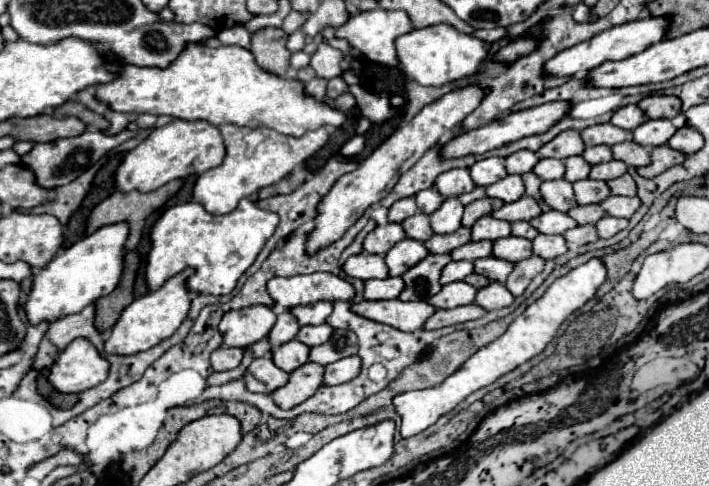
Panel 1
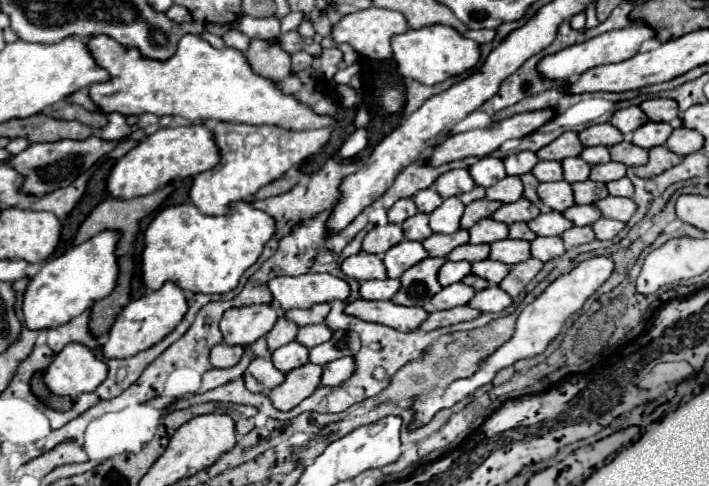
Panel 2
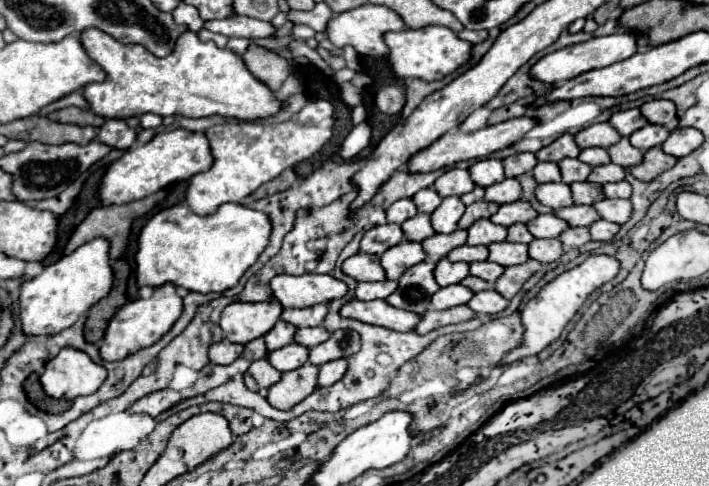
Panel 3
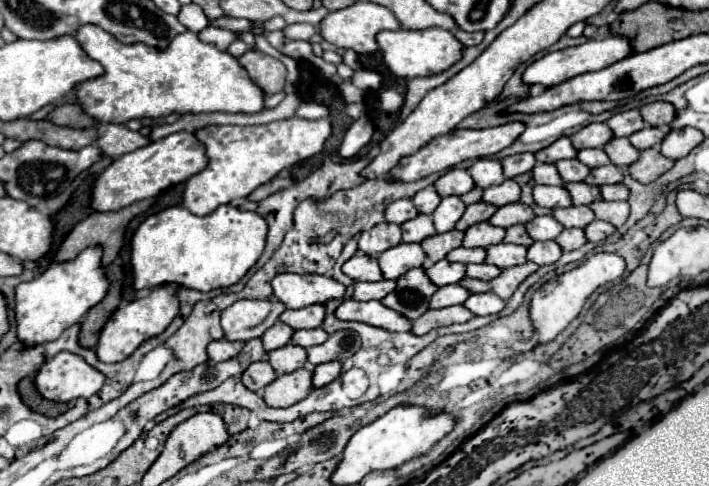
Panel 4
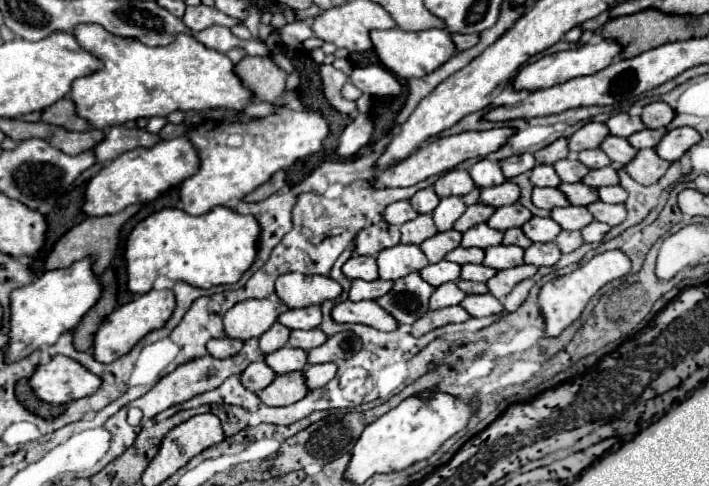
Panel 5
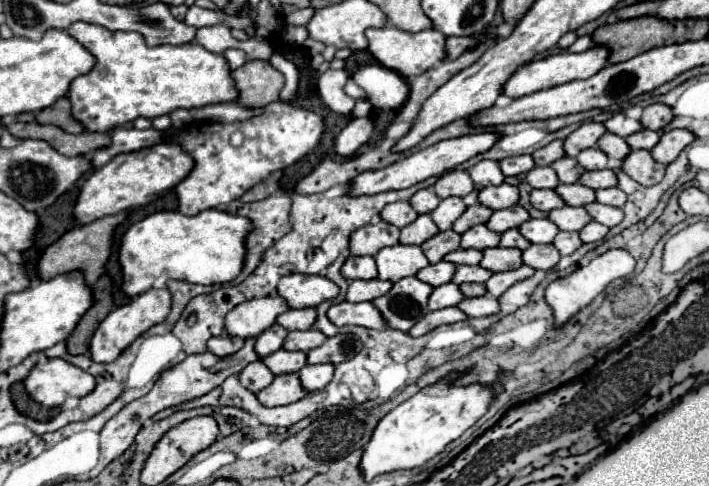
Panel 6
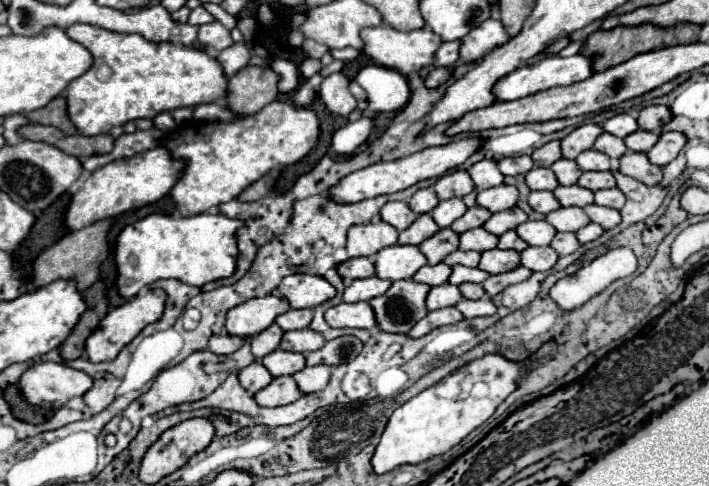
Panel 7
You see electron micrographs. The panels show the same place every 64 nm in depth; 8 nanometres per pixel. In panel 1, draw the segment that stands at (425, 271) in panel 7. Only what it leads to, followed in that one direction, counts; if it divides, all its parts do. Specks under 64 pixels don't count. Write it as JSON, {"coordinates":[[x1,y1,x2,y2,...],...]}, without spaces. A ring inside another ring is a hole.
{"coordinates":[[460,260,460,262,450,262,444,266,440,282,442,284,450,284,450,282,458,282,464,280,468,274,474,272,474,264,468,260]]}

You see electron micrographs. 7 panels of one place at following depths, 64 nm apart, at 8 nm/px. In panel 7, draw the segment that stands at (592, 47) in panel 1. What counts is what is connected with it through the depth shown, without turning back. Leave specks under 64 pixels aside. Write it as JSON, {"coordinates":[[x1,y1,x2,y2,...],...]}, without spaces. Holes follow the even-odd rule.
{"coordinates":[[554,54,554,56,546,56,542,60,536,60,528,66,524,66,524,68,518,68,518,70,510,72,508,76,500,78,494,84,492,94,496,96,498,102,510,102,510,100,518,100,518,98,524,98,524,96,532,96,536,92,542,92,542,90,548,90,548,88,554,88,554,86,568,86,568,84,580,82,580,80,586,80,588,76,592,76,592,58,582,56,582,54,562,58,562,56]]}

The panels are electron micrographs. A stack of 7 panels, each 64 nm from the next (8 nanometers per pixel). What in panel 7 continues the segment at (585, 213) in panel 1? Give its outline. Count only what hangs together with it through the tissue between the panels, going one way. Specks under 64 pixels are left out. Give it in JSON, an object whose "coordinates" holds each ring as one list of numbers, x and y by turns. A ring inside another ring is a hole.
{"coordinates":[[558,208,550,214,546,214,544,220,548,224,552,224,558,232,576,232,590,222,582,208]]}

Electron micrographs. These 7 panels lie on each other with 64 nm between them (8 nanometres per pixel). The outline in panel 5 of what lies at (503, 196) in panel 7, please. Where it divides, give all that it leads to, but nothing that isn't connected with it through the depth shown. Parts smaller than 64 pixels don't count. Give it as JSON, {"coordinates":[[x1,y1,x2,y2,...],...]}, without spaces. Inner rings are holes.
{"coordinates":[[504,182,500,186,490,186,480,190,480,202,492,208,502,208,508,204,516,204,520,198,520,188,512,182]]}

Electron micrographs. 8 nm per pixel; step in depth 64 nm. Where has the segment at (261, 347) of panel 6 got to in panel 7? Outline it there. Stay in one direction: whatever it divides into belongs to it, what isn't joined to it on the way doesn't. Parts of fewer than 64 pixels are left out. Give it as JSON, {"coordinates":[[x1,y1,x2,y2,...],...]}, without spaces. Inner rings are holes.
{"coordinates":[[272,324,270,328,266,328,264,332,256,334,252,338,252,352,256,358,264,358,266,354,274,352,282,340,282,328,278,324]]}

